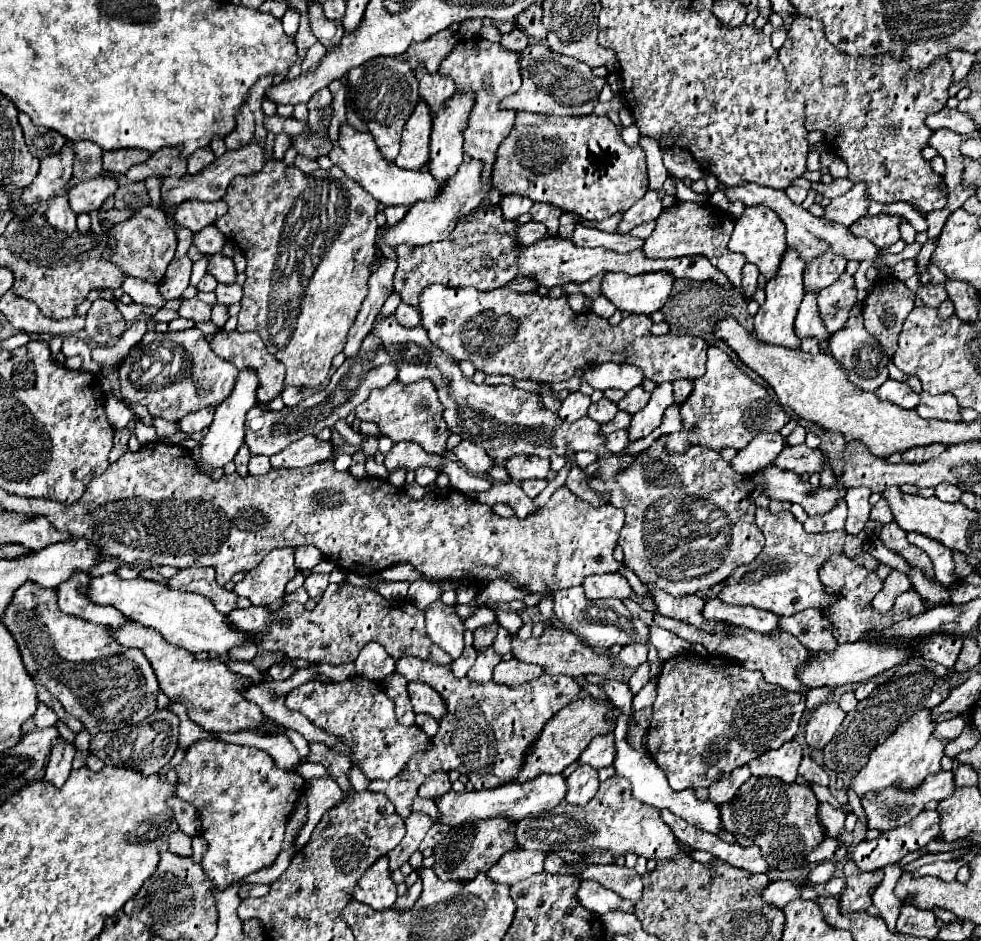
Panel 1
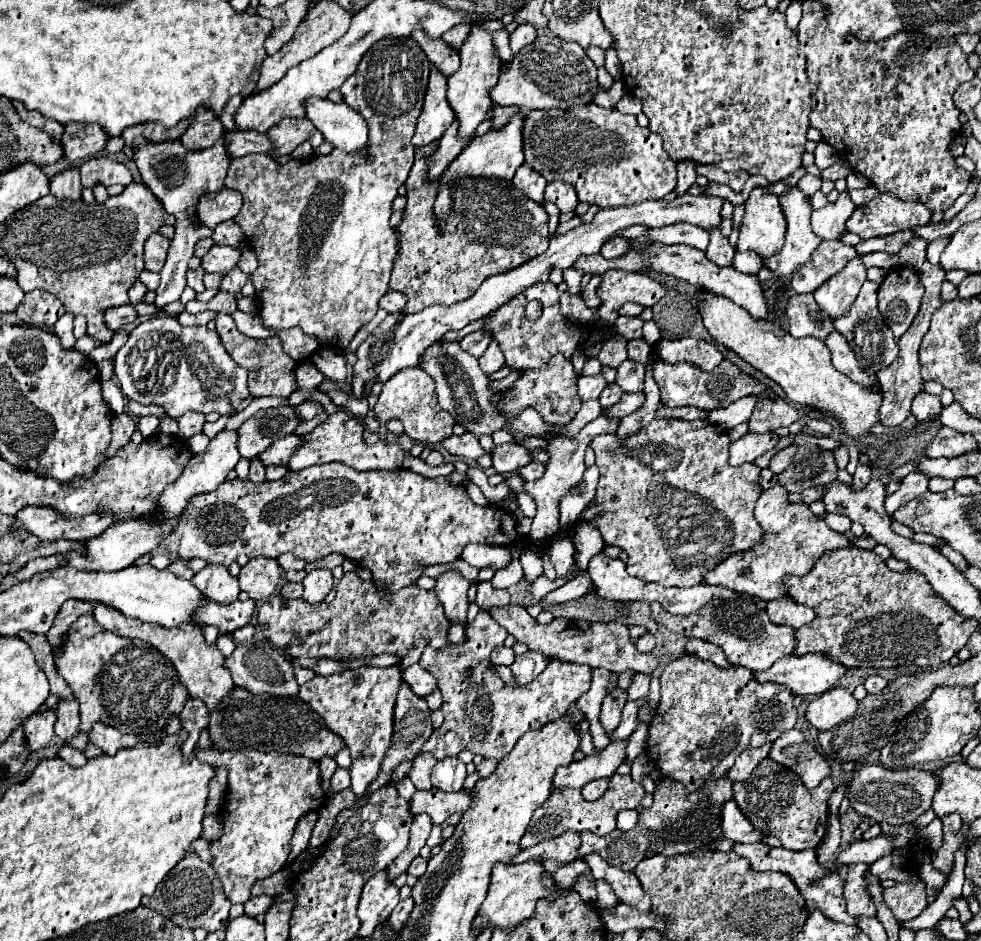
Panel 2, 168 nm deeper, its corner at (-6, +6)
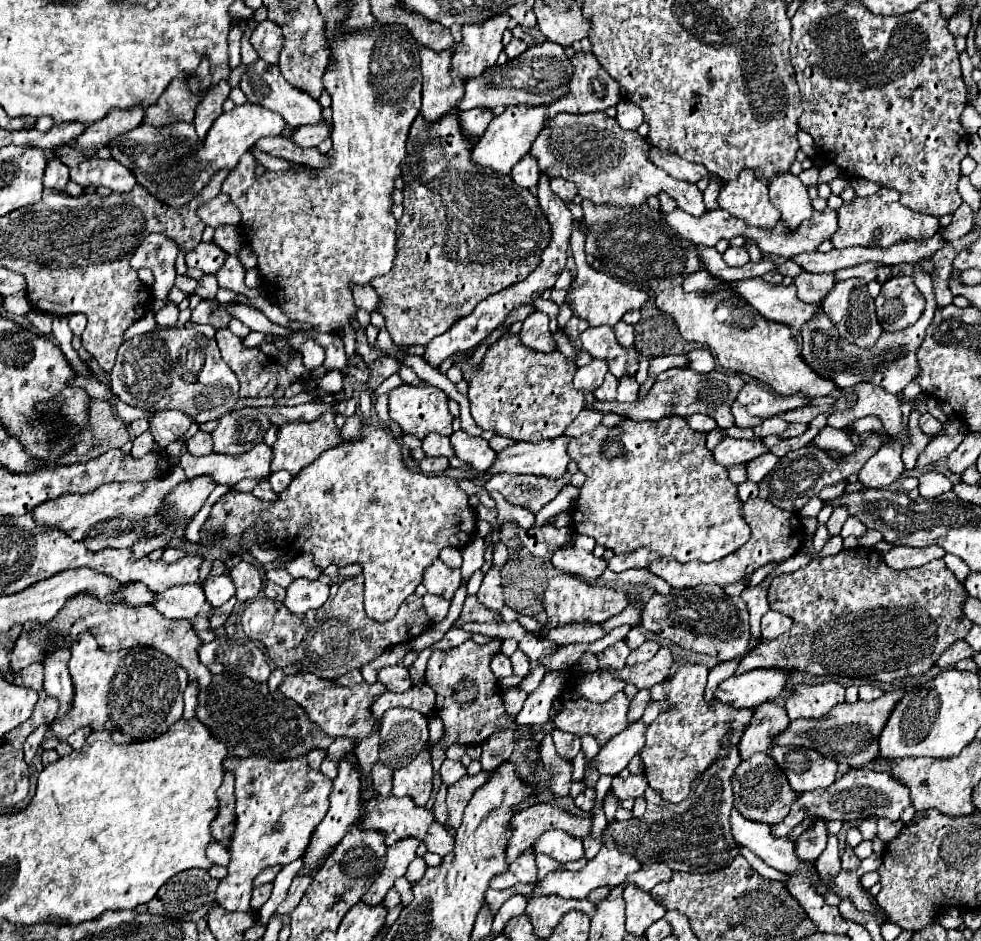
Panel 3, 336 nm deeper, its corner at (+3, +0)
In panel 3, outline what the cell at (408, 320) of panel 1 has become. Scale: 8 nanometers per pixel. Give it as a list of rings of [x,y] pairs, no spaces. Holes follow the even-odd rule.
[[[371,285],[355,287],[353,289],[353,299],[355,299],[355,305],[361,307],[361,309],[365,309],[367,313],[379,309],[379,295],[375,293],[375,289]]]

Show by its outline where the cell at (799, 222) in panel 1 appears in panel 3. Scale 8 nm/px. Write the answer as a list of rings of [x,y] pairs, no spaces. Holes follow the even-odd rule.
[[[651,147],[649,157],[651,157],[651,161],[655,161],[655,165],[659,165],[661,169],[665,169],[665,171],[667,171],[671,177],[675,177],[675,179],[683,179],[683,181],[689,181],[689,183],[697,183],[699,179],[703,179],[703,177],[707,175],[709,181],[717,181],[721,187],[725,185],[719,177],[711,175],[703,165],[689,163],[689,161],[685,161],[683,157],[675,155],[675,153],[663,153],[663,151]]]

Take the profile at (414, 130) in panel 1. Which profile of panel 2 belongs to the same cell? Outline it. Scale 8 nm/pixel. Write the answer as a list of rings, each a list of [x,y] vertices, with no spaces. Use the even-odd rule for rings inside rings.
[[[432,67],[424,107],[416,125],[416,135],[412,137],[414,147],[422,147],[438,141],[442,133],[448,129],[448,125],[456,119],[446,99],[446,81],[448,81],[446,75],[440,75],[440,71]]]

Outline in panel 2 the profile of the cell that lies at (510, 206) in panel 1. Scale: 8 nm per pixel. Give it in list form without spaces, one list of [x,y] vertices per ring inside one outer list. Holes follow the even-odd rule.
[[[522,165],[522,167],[516,171],[516,175],[514,175],[512,181],[514,181],[514,185],[516,185],[518,189],[522,189],[530,199],[542,203],[546,179],[542,179],[538,171],[532,171],[532,167]]]

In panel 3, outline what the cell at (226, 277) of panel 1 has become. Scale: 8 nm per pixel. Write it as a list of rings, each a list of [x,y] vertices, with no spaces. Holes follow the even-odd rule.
[[[199,243],[193,251],[187,253],[187,267],[197,267],[205,275],[213,275],[221,269],[223,259],[227,259],[227,253],[223,253],[223,249],[215,243]]]

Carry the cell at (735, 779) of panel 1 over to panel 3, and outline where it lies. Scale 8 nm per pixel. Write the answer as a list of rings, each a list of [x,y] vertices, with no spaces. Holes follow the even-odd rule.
[[[763,703],[755,707],[755,717],[739,741],[739,759],[749,761],[755,753],[769,753],[775,737],[779,737],[787,725],[789,717],[783,707],[775,703]]]

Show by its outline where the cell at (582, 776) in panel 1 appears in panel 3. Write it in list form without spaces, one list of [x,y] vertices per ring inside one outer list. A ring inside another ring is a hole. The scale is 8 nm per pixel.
[[[587,787],[583,793],[579,793],[575,797],[575,805],[581,809],[581,811],[591,811],[593,805],[595,805],[595,789],[593,787]]]

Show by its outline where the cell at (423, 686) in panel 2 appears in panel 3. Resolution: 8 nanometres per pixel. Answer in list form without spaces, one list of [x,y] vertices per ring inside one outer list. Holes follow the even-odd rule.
[[[395,665],[395,667],[383,667],[377,675],[377,681],[381,681],[387,691],[393,691],[393,693],[405,693],[413,687],[413,681],[409,677],[409,671],[401,665]]]

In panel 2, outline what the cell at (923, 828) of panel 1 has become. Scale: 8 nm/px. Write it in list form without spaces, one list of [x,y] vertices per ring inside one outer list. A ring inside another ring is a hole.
[[[880,835],[880,837],[870,839],[870,841],[852,843],[848,849],[844,849],[840,853],[836,865],[850,865],[850,863],[858,863],[858,861],[872,865],[876,859],[880,859],[880,855],[886,855],[888,851],[894,851],[892,837]]]

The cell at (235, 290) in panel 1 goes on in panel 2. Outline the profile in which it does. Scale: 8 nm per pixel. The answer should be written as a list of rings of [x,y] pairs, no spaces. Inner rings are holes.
[[[234,267],[232,271],[228,271],[228,273],[224,275],[220,289],[222,289],[222,291],[228,291],[228,293],[232,293],[232,295],[236,295],[236,293],[240,293],[240,289],[244,287],[246,281],[248,281],[248,275],[242,273],[238,267]]]

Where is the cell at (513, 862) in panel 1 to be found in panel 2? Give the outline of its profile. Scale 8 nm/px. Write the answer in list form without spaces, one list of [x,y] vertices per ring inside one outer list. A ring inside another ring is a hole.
[[[566,831],[550,841],[542,841],[530,849],[522,849],[518,855],[516,855],[516,861],[514,863],[524,863],[524,861],[538,861],[538,863],[544,863],[548,859],[554,859],[554,861],[564,861],[564,863],[570,863],[574,859],[578,859],[578,849],[580,849],[580,833],[578,831]]]

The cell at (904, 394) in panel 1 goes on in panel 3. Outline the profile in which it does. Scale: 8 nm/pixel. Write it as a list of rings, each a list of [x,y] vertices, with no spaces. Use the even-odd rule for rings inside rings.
[[[921,413],[921,417],[919,417],[919,427],[921,427],[923,433],[933,435],[933,433],[937,433],[937,431],[941,429],[941,423],[939,423],[931,413]]]

